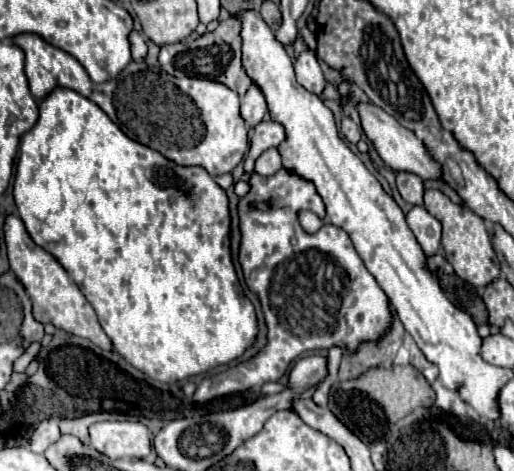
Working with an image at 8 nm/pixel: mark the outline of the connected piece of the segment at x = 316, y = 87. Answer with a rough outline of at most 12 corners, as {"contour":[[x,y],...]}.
{"contour":[[312,49],[294,61],[296,81],[322,95],[324,73]]}

